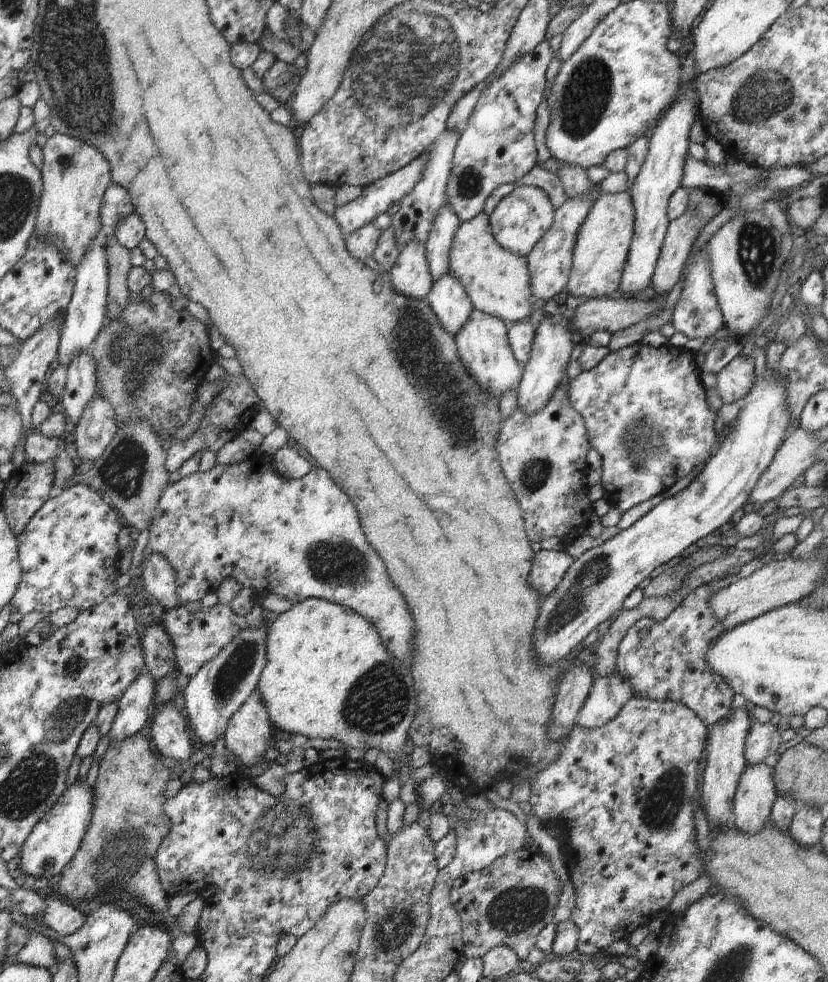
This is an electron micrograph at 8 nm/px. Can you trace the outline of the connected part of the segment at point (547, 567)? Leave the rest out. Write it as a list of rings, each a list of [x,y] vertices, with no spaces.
[[[545,551],[536,554],[536,562],[530,574],[530,586],[540,596],[550,594],[562,580],[567,568],[573,563],[573,558],[567,552]]]

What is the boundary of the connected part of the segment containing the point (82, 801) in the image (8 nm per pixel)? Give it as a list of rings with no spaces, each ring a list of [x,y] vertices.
[[[77,781],[63,792],[48,814],[36,823],[18,854],[20,857],[18,867],[24,872],[24,876],[50,880],[53,876],[58,876],[69,864],[77,853],[90,824],[93,807],[92,795],[91,788],[84,782]]]

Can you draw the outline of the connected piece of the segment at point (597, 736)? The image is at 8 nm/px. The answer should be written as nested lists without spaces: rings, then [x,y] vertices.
[[[634,696],[624,703],[618,714],[604,723],[601,727],[585,729],[577,723],[573,726],[566,744],[559,748],[558,758],[546,765],[540,772],[531,778],[531,795],[528,800],[531,810],[547,827],[555,828],[566,834],[566,846],[562,848],[565,862],[569,869],[569,877],[576,895],[576,904],[568,920],[572,921],[579,930],[577,950],[586,958],[590,958],[596,952],[604,951],[613,942],[627,939],[638,926],[648,925],[660,912],[669,908],[671,900],[685,886],[692,884],[700,874],[704,872],[701,861],[700,849],[696,841],[696,822],[694,814],[698,810],[699,801],[698,788],[698,763],[702,752],[707,744],[707,727],[703,720],[692,712],[687,706],[674,701],[657,701],[642,696]]]

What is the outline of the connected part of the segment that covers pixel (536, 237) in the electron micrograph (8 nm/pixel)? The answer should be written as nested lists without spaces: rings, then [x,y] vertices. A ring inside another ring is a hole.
[[[518,185],[508,196],[505,196],[496,205],[496,208],[489,216],[489,223],[494,240],[504,249],[510,251],[513,255],[526,257],[538,244],[538,241],[547,233],[552,226],[553,214],[552,199],[540,187],[534,185]],[[516,200],[520,200],[520,204],[528,206],[528,212],[524,216],[524,220],[514,220],[514,204]]]

